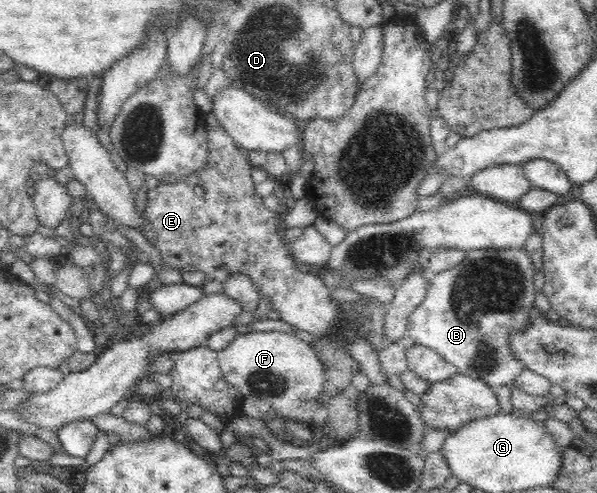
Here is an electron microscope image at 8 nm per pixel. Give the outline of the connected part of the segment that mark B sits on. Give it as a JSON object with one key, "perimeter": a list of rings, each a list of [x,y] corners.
{"perimeter":[[[525,247],[512,249],[479,249],[467,252],[466,260],[461,265],[458,265],[455,269],[448,269],[446,272],[431,276],[430,285],[427,289],[425,298],[420,302],[420,305],[417,305],[416,309],[410,313],[410,317],[408,317],[407,335],[414,340],[416,345],[423,345],[439,353],[440,356],[444,357],[444,360],[456,367],[458,374],[481,379],[493,389],[508,385],[512,390],[516,390],[516,382],[514,381],[516,381],[518,375],[526,369],[526,366],[514,356],[514,352],[512,352],[510,346],[508,346],[510,345],[508,339],[510,339],[510,333],[522,331],[522,329],[528,325],[528,321],[530,321],[530,311],[532,311],[532,307],[534,307],[534,300],[537,294],[536,290],[534,290],[534,275],[535,270],[533,262]]]}

